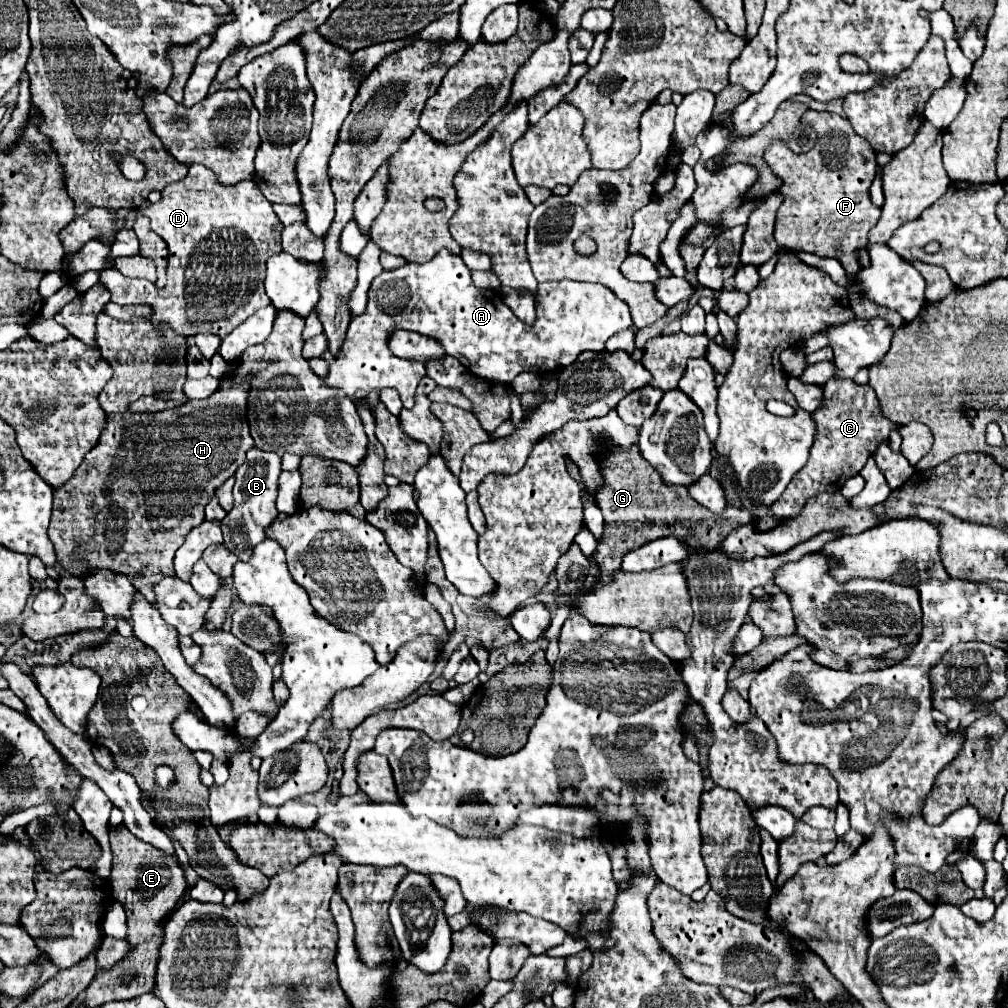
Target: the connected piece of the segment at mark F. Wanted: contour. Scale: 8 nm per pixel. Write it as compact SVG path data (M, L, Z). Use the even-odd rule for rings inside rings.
M807 110L801 124L811 126L817 132L811 150L795 154L787 142L771 140L763 154L767 166L777 178L783 180L781 188L777 190L783 196L783 202L777 210L775 240L785 248L837 258L851 276L851 286L847 292L853 312L861 318L883 318L889 322L889 326L893 326L893 330L897 330L903 326L903 318L893 310L877 306L875 302L861 300L857 286L853 286L855 272L859 270L855 250L867 244L867 232L877 224L881 214L881 208L875 206L869 196L871 182L877 174L875 150L865 138L859 138L853 126L839 114Z

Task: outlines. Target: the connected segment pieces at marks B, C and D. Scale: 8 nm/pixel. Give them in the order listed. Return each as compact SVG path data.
M255 446L251 450L247 450L245 462L243 462L243 466L239 466L239 470L235 474L235 486L233 486L235 510L227 512L227 516L223 518L221 530L223 530L225 546L231 552L235 552L241 560L245 560L249 550L265 538L263 530L277 518L275 498L277 498L277 490L279 490L279 474L281 474L281 456L259 450Z
M831 378L823 386L823 392L823 408L811 414L811 420L815 422L815 442L811 446L809 460L789 482L781 498L771 506L771 512L781 518L795 518L811 496L821 492L839 492L843 482L855 476L867 458L875 454L877 446L889 438L891 430L901 430L901 424L891 422L883 414L875 390L867 384L861 386L849 378Z
M195 164L189 168L189 174L183 178L183 182L169 184L161 192L161 200L157 204L143 202L139 212L151 220L151 228L167 242L171 266L171 270L167 270L167 284L165 288L153 288L153 292L149 292L149 280L127 278L115 268L107 268L101 272L101 282L111 292L113 302L121 306L132 306L138 302L151 304L153 326L171 326L171 330L183 338L195 336L197 332L213 332L215 336L223 338L241 322L245 322L255 310L269 304L263 288L265 262L273 254L281 252L283 224L279 218L275 218L273 204L261 194L253 180L225 186L215 178L213 170Z

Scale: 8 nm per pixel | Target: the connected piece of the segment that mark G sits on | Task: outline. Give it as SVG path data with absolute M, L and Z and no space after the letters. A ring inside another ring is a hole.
M637 446L621 450L621 458L609 458L605 452L599 454L599 468L605 484L599 486L595 498L605 516L605 530L597 550L633 550L661 536L675 536L679 540L687 538L691 546L713 548L719 546L729 532L739 528L739 524L733 524L723 516L715 516L711 510L703 514L699 504L687 494L685 486L667 486L663 478L659 478L659 472L641 458Z

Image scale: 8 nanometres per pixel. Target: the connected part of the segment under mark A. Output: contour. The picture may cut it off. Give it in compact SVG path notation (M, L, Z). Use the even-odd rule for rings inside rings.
M441 250L435 254L433 260L425 264L411 264L405 262L403 266L383 272L377 276L369 288L369 302L367 310L363 316L353 318L347 330L347 338L343 340L339 358L333 358L329 362L329 374L325 382L331 388L343 390L343 394L349 394L349 398L357 398L357 394L367 394L373 388L395 388L401 396L401 402L405 408L413 406L415 398L415 388L420 379L426 375L424 363L420 361L407 361L391 354L387 340L389 334L397 328L403 330L415 330L419 334L425 334L429 338L435 338L441 342L448 355L459 358L467 370L477 374L479 378L487 378L493 382L511 382L519 372L549 372L549 370L559 370L577 360L577 356L585 350L589 352L603 352L605 342L617 334L619 330L631 328L631 314L627 310L627 304L617 298L611 290L599 286L599 284L589 284L589 282L571 282L571 280L561 280L561 282L543 282L537 288L537 320L533 328L525 326L513 312L505 306L503 298L499 292L493 290L481 290L475 288L471 282L471 272L463 264L461 256L451 254L449 250ZM385 310L397 310L395 314L387 314Z

